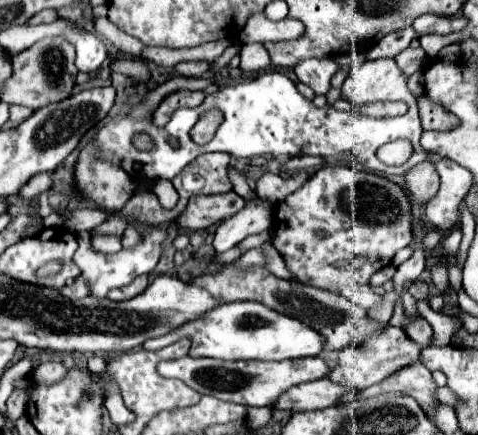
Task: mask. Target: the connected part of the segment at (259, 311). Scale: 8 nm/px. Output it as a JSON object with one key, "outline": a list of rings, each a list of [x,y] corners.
{"outline":[[[239,301],[239,303],[225,303],[219,309],[213,309],[211,313],[203,313],[199,321],[189,321],[187,325],[181,325],[179,329],[173,329],[171,333],[163,337],[155,337],[151,341],[143,343],[143,349],[157,351],[161,347],[167,347],[181,337],[191,339],[189,357],[215,357],[215,359],[227,359],[227,361],[285,361],[285,359],[299,359],[299,357],[315,357],[323,349],[323,337],[307,327],[305,323],[281,315],[273,309],[267,309],[261,303],[255,301]]]}

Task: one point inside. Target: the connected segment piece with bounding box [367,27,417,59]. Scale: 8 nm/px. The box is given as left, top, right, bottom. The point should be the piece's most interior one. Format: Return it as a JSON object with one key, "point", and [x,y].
{"point":[390,46]}

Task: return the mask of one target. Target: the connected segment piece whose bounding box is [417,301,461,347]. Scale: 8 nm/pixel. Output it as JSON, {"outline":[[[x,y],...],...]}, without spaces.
{"outline":[[[417,301],[417,307],[419,307],[419,315],[425,317],[429,321],[429,325],[433,327],[433,341],[431,341],[431,345],[433,347],[449,345],[451,337],[457,331],[457,327],[461,327],[459,317],[449,317],[449,315],[437,313],[425,301]]]}

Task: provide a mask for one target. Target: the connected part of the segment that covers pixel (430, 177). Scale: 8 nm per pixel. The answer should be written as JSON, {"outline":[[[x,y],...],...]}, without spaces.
{"outline":[[[431,161],[415,165],[403,177],[405,177],[405,187],[403,187],[405,193],[419,203],[427,203],[431,197],[435,197],[439,189],[439,175]]]}

